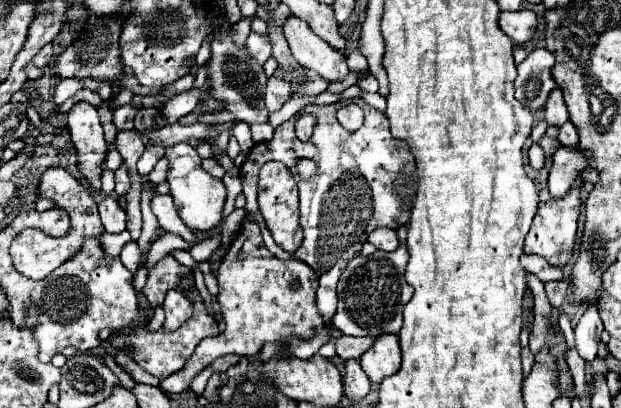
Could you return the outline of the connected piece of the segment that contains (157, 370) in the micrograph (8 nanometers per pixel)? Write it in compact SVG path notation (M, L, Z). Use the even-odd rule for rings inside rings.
M193 290L193 292L189 294L189 298L195 302L195 312L193 312L193 316L191 316L185 324L181 324L175 332L171 332L171 334L163 334L161 330L159 330L159 332L149 332L149 330L147 330L147 324L145 324L145 330L143 330L143 326L137 326L137 328L133 328L133 332L131 332L129 336L115 336L115 338L113 338L113 348L127 348L127 350L133 354L133 360L135 360L141 368L145 368L149 374L153 374L155 378L159 378L159 380L167 378L171 372L181 370L181 368L185 366L185 362L191 358L195 346L197 346L203 338L207 338L207 336L217 336L217 334L219 334L217 322L207 314L207 310L205 310L205 306L203 306L203 302L201 302L199 292Z

